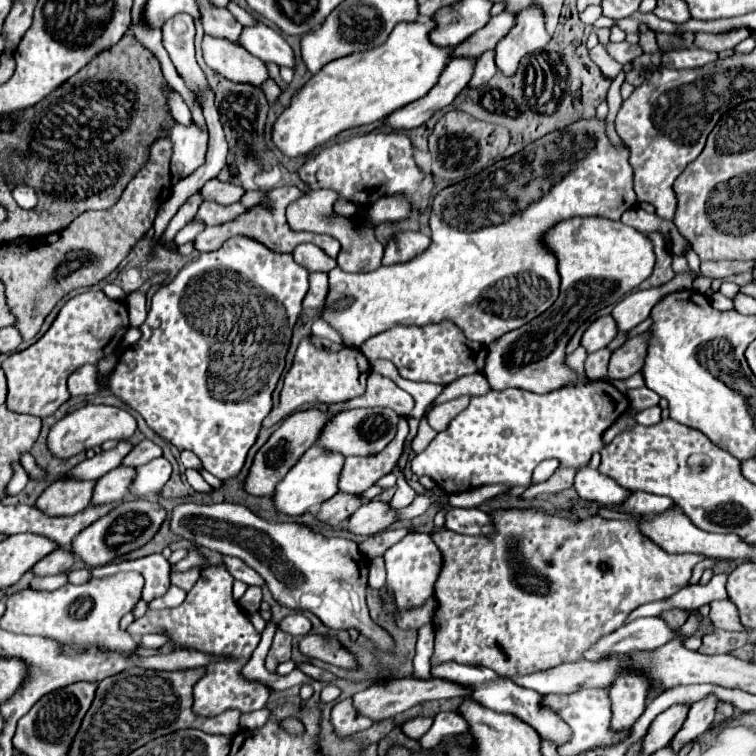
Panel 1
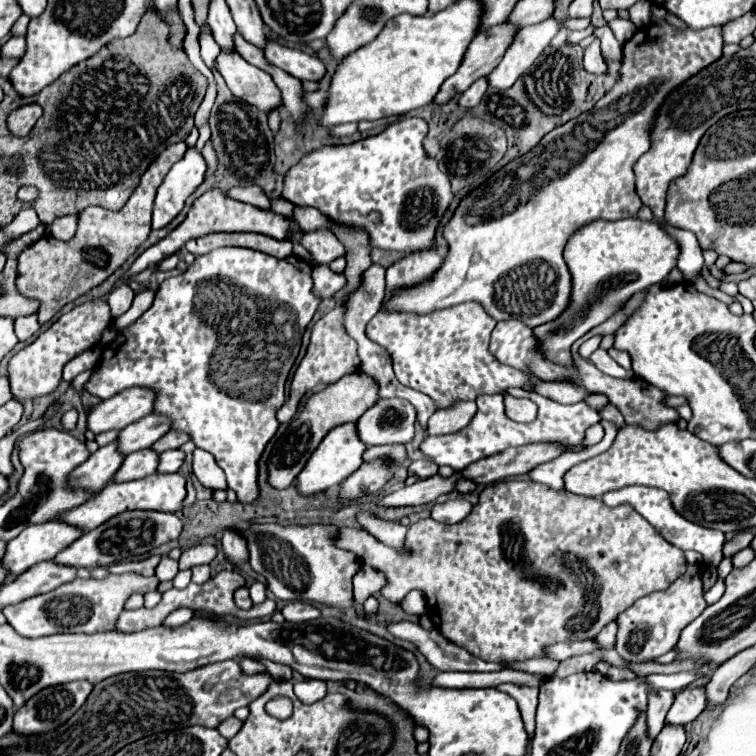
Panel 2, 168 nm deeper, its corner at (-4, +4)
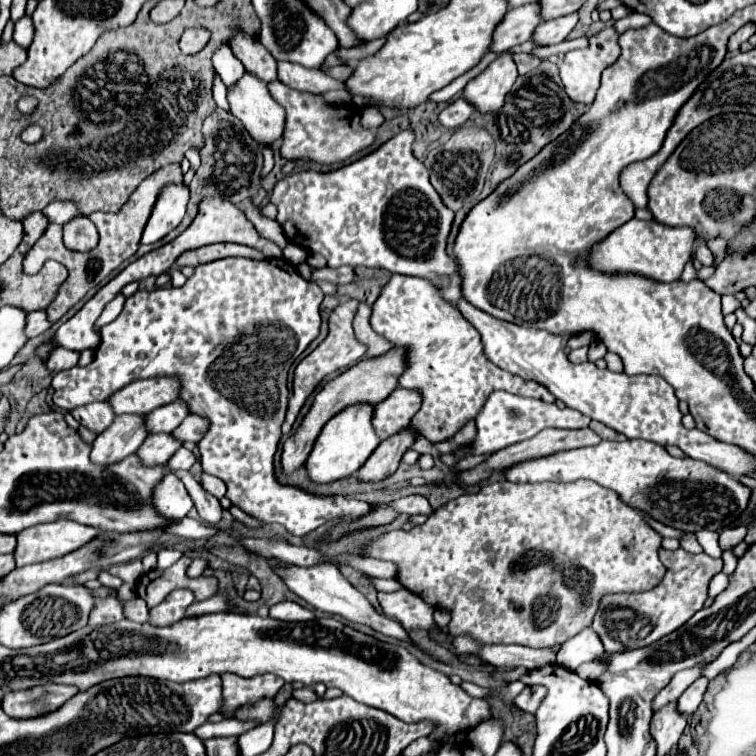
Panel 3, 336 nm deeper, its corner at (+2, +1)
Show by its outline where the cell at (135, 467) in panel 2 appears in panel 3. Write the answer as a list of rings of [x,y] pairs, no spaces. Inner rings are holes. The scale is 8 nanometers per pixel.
[[[148,435],[136,455],[144,467],[156,467],[164,465],[178,447],[180,443],[172,435]]]

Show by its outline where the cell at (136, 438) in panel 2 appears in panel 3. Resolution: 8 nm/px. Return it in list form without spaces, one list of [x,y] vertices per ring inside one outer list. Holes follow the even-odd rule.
[[[174,401],[174,403],[168,403],[164,407],[158,407],[158,411],[152,411],[150,415],[146,415],[144,425],[146,425],[146,431],[150,435],[172,433],[174,427],[178,427],[186,415],[188,415],[186,405],[182,401]]]

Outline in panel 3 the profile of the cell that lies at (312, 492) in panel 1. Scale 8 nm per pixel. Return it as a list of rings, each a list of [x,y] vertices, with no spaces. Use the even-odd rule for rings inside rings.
[[[354,405],[348,407],[346,411],[340,411],[336,417],[332,417],[324,429],[320,431],[314,449],[306,461],[306,471],[308,477],[314,483],[332,483],[344,477],[354,475],[366,459],[372,455],[372,451],[378,447],[378,437],[370,429],[370,411],[372,405]]]

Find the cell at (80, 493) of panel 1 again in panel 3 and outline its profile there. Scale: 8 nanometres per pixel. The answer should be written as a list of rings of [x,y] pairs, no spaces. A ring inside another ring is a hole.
[[[118,415],[110,429],[96,437],[90,453],[94,465],[108,465],[126,459],[146,439],[146,427],[138,415]]]

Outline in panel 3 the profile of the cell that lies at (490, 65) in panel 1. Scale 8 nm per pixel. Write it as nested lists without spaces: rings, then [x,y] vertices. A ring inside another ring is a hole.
[[[458,97],[458,99],[454,99],[454,101],[438,115],[438,119],[440,119],[440,123],[442,123],[444,127],[456,129],[456,127],[460,127],[462,123],[466,123],[472,113],[474,113],[472,103],[468,103],[464,97]]]

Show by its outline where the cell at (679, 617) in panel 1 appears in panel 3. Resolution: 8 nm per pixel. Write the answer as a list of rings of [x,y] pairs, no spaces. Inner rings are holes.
[[[660,549],[660,561],[666,567],[666,575],[662,583],[654,587],[654,591],[638,595],[608,595],[602,599],[602,611],[598,611],[594,617],[592,629],[600,635],[608,653],[648,647],[668,633],[680,629],[698,609],[704,607],[704,601],[708,597],[708,583],[716,573],[722,571],[722,559],[712,559],[706,553],[690,555],[684,549]]]

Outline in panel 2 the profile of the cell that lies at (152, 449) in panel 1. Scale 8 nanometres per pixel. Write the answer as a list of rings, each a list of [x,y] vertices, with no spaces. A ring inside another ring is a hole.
[[[170,430],[168,434],[164,434],[152,448],[156,452],[166,452],[170,448],[180,448],[184,442],[188,442],[190,436],[186,432],[176,432],[176,430]]]

